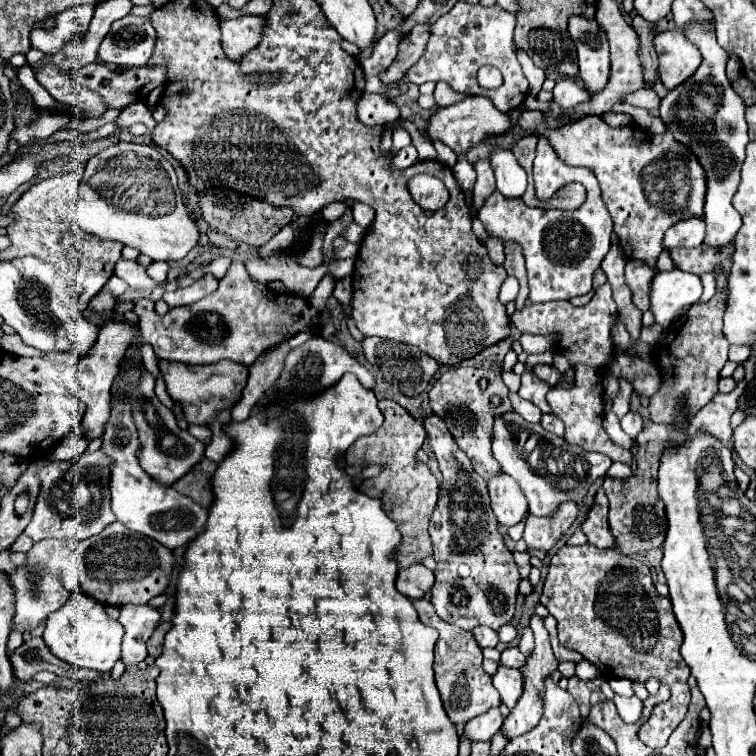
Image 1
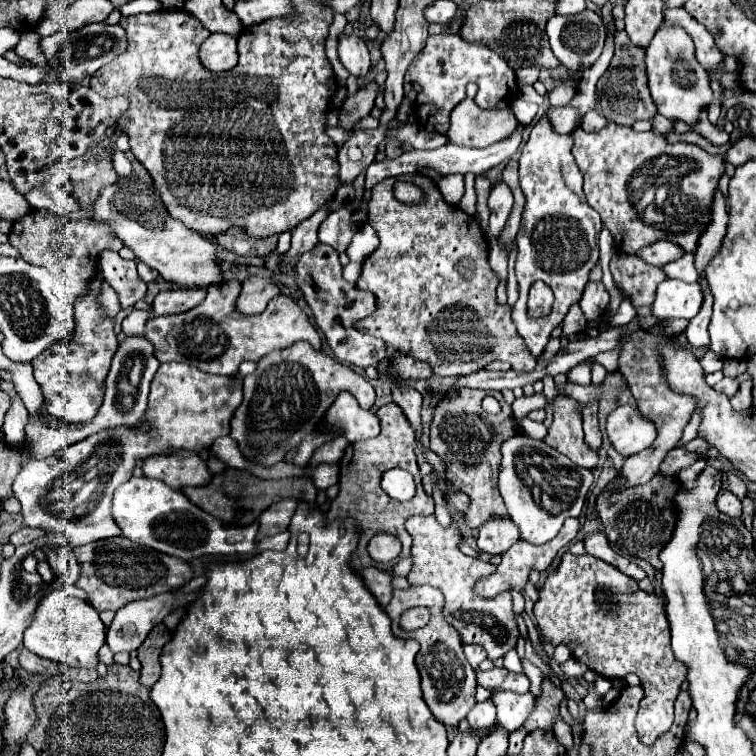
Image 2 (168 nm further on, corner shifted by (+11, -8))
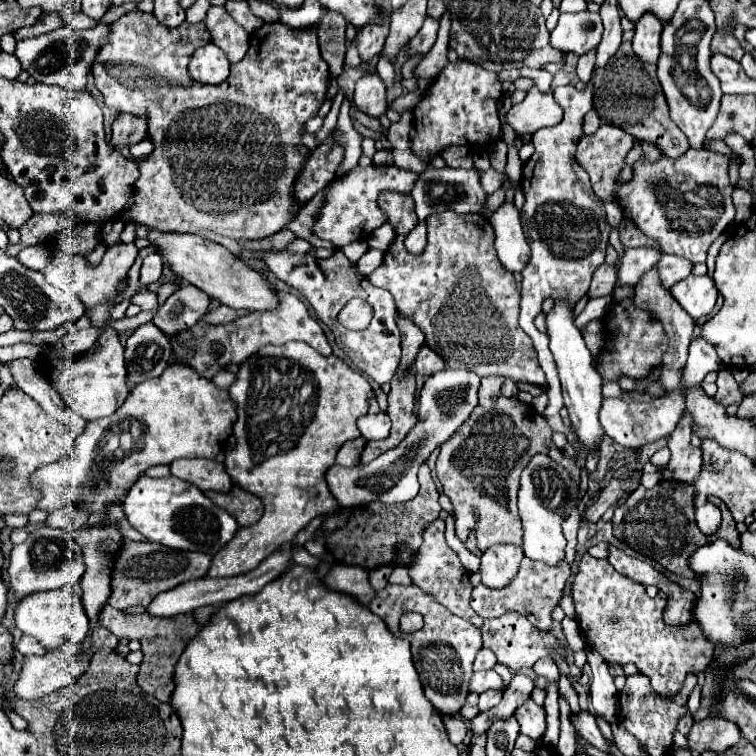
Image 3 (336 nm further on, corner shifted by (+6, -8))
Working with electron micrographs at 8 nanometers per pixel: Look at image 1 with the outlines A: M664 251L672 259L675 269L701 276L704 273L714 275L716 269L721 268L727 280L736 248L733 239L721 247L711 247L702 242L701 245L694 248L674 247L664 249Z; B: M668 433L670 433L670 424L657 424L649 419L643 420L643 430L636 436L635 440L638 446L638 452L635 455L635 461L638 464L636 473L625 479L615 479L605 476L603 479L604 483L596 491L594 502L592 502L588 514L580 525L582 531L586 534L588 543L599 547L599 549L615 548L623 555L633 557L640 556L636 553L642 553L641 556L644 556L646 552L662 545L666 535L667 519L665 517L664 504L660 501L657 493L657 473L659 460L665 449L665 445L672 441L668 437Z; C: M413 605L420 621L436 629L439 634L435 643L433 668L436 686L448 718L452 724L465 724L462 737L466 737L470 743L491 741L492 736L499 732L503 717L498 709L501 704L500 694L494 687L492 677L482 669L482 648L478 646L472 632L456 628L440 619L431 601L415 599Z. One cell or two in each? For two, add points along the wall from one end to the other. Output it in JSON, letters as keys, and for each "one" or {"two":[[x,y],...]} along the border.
{"A":"one","B":{"two":[[602,487],[608,501],[606,524],[614,540],[615,547]]},"C":{"two":[[497,708],[490,708],[464,723]]}}

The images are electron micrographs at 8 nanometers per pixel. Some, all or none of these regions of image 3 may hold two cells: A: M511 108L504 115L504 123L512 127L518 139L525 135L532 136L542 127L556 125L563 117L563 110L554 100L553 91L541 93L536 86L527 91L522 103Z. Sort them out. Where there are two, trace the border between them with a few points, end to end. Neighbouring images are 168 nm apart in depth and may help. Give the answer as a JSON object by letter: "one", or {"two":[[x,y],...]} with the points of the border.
{"A":"one"}

